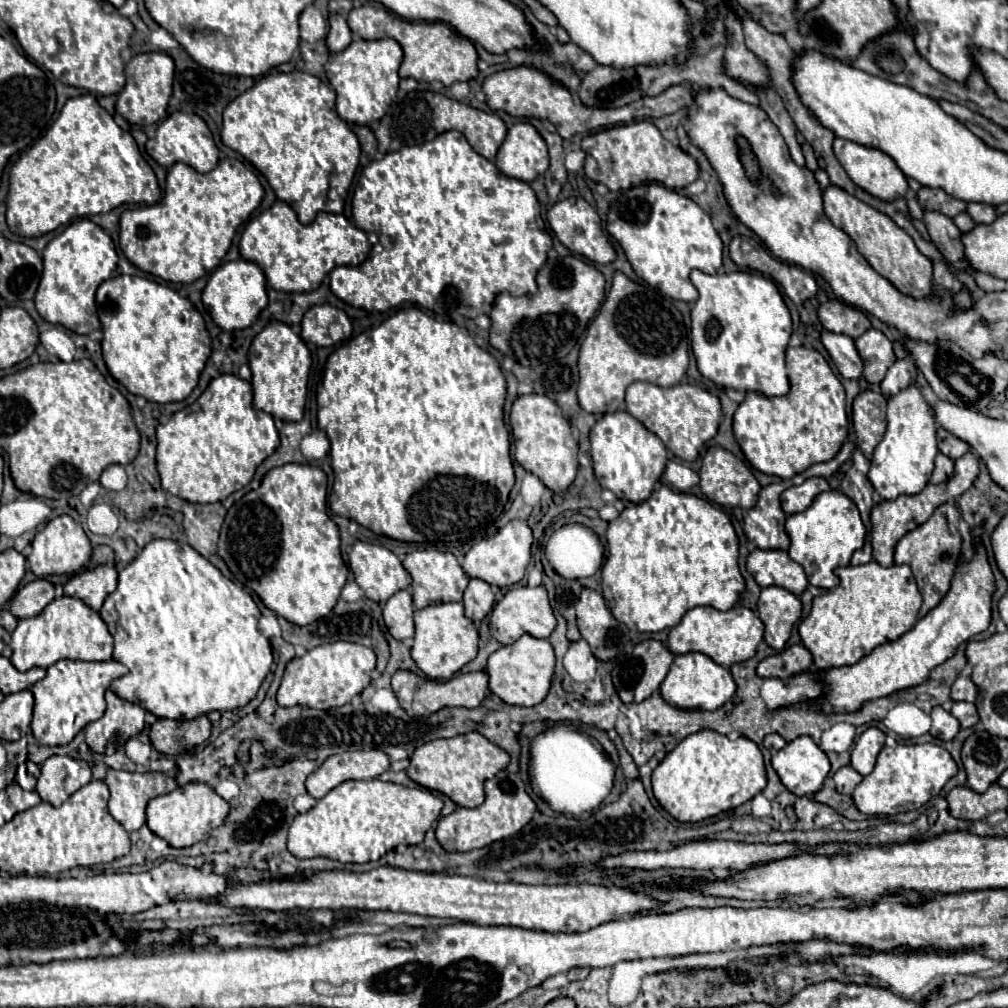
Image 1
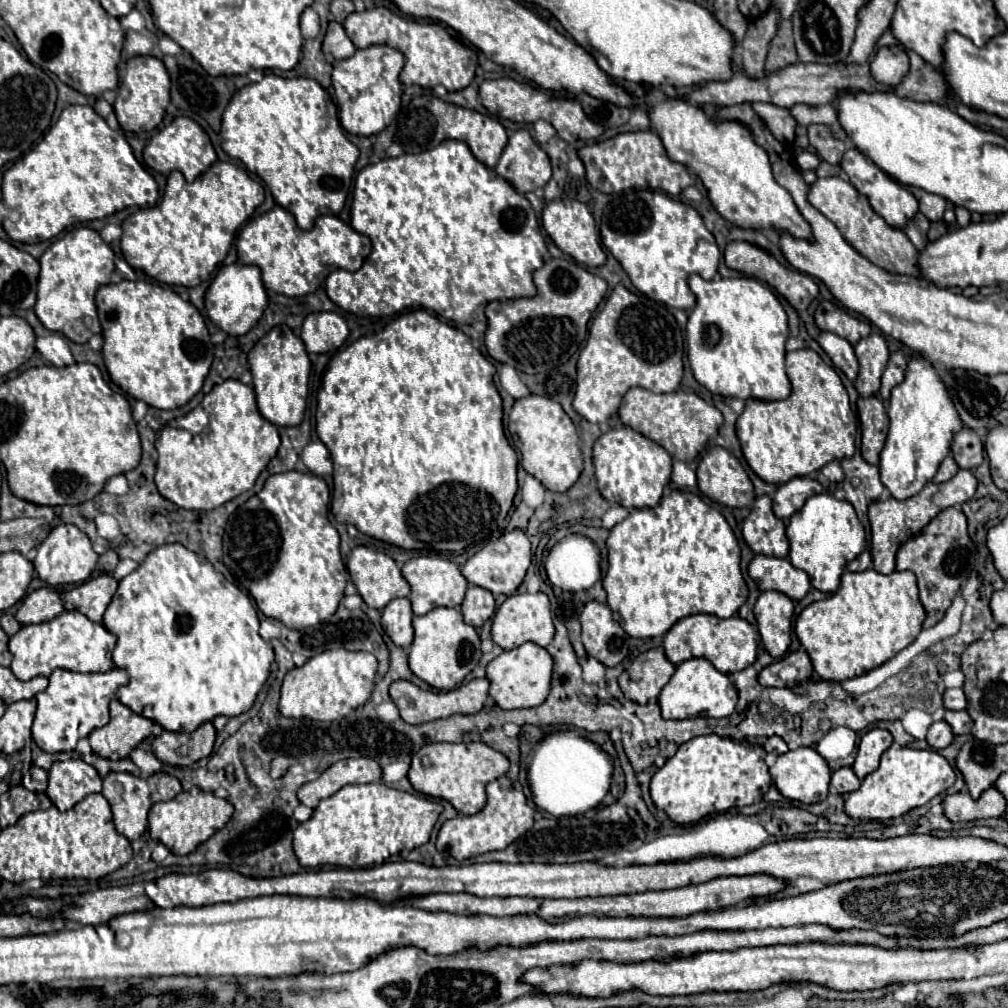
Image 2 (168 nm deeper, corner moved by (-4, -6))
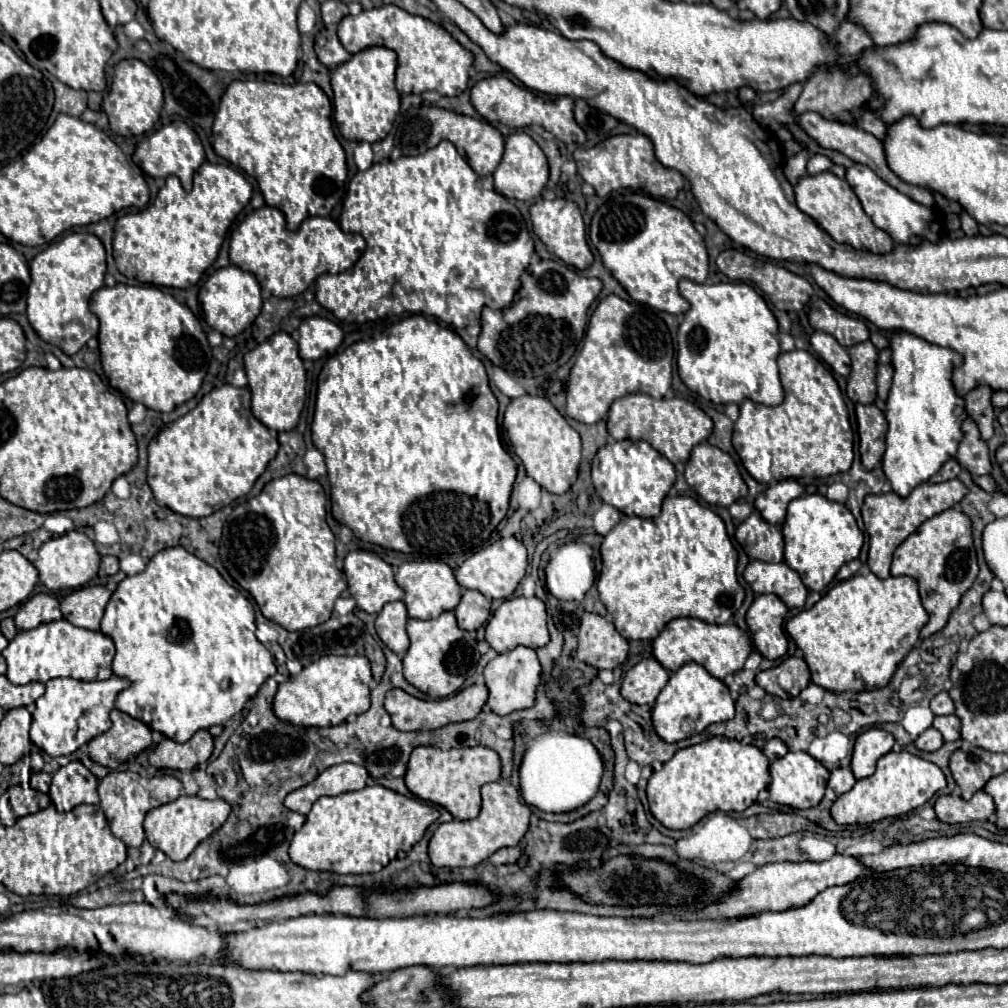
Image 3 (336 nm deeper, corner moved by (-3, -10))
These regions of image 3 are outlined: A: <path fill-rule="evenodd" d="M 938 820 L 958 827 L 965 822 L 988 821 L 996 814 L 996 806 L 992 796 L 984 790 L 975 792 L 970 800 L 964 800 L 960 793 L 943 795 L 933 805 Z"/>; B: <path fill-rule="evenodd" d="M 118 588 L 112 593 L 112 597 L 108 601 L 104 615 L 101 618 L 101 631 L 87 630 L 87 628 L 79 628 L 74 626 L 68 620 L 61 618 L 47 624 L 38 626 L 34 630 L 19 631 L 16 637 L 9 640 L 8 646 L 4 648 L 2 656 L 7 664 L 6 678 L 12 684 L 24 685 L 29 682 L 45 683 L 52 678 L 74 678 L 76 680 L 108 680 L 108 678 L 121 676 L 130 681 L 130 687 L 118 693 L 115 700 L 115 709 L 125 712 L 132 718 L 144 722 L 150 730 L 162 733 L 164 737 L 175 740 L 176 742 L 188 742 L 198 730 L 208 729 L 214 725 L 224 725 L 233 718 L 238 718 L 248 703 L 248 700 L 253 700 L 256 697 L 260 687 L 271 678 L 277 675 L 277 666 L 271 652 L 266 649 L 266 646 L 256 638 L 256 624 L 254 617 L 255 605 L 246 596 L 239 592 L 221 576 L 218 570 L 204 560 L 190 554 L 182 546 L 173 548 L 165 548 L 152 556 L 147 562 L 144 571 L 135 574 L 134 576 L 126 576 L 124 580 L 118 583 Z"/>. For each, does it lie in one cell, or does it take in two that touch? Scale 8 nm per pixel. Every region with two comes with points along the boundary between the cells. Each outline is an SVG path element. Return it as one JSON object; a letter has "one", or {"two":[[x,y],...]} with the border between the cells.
{"A":"one","B":{"two":[[101,630],[114,644],[113,674]]}}

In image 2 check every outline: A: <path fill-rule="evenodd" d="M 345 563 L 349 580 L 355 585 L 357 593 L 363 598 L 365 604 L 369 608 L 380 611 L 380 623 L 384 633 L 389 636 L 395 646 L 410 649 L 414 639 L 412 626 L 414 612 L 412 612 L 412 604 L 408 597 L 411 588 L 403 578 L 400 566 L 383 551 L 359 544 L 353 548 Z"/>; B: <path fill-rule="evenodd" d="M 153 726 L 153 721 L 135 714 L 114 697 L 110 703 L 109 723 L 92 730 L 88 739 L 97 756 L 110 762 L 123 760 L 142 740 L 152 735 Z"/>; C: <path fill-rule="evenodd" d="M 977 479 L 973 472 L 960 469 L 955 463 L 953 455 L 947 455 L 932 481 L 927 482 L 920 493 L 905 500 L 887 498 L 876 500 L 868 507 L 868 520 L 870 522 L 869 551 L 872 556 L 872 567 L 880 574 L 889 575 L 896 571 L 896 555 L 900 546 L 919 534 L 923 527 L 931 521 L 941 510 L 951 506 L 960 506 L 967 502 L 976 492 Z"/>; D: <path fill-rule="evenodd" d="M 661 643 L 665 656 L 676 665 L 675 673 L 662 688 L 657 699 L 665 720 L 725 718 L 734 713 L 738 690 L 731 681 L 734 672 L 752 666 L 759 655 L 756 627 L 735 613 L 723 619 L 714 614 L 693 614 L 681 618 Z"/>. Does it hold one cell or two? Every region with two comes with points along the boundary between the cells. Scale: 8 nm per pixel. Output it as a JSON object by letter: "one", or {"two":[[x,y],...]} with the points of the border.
{"A":{"two":[[407,597],[394,597],[381,611]]},"B":"one","C":{"two":[[960,469],[947,481],[940,483],[931,481]]},"D":{"two":[[676,665],[689,657],[705,657],[720,671],[730,676]]}}

